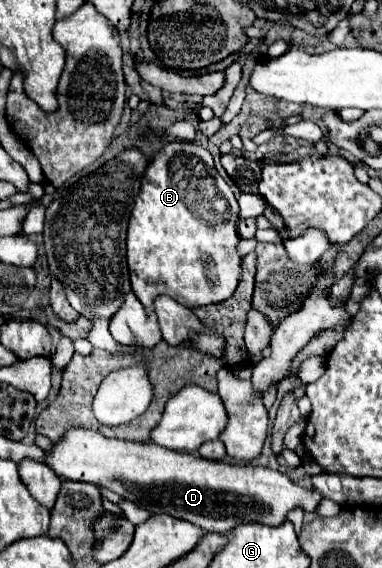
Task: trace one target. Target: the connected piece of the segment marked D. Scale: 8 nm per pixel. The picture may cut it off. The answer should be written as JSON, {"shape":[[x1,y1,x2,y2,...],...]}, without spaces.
{"shape":[[86,428,64,432,64,436,46,450,44,464,62,480,88,482,112,490,120,498,146,508,150,514,170,514,188,520,206,532,220,534,232,532,240,522,280,526,290,510,302,508,304,512,316,512,322,502,318,490,306,490,272,468,202,460,200,456,174,452,152,442,106,438,100,432]]}

